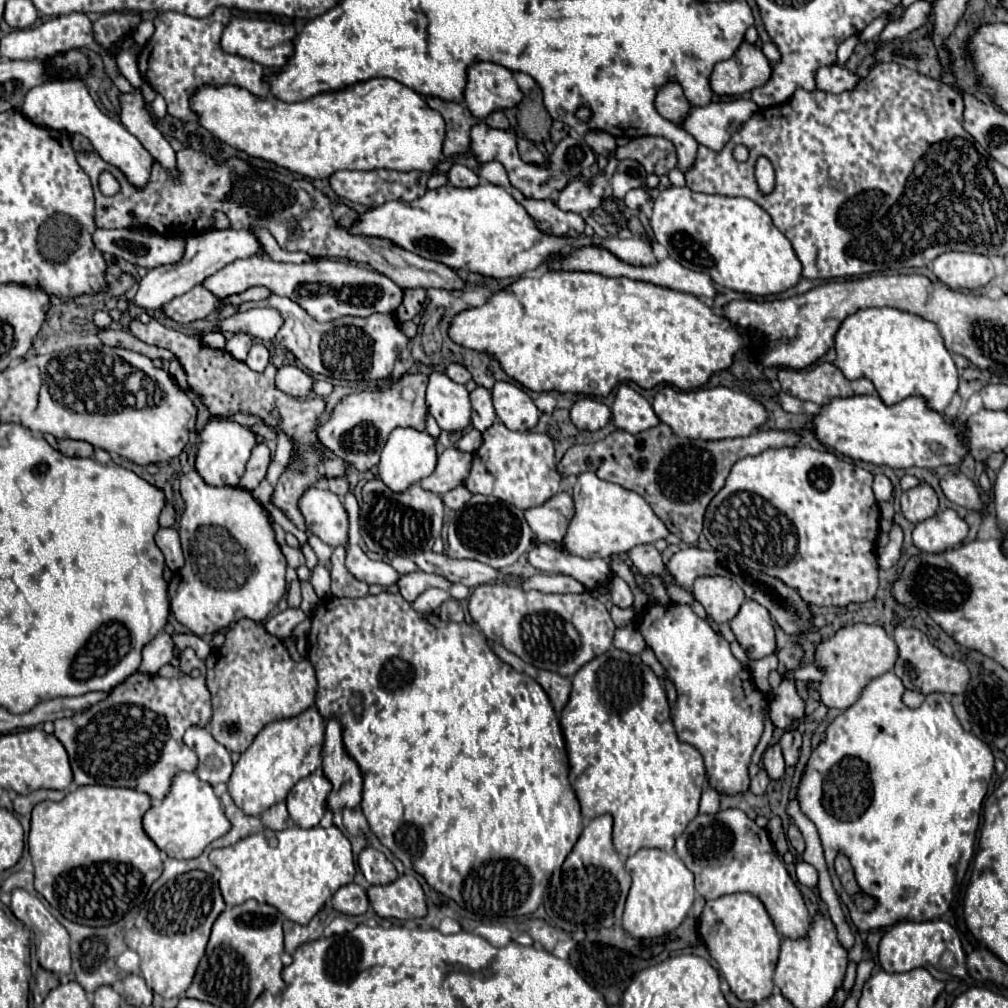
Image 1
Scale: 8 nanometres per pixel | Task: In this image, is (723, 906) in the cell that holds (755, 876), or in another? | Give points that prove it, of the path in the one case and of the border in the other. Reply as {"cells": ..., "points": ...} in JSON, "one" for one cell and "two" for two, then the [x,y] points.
{"cells":"two","points":[[703,901],[717,899],[722,897],[722,895],[732,893],[752,893],[766,907],[766,911],[772,918],[781,938]]}

